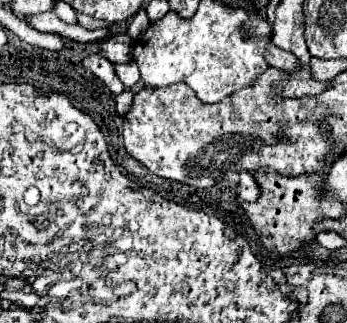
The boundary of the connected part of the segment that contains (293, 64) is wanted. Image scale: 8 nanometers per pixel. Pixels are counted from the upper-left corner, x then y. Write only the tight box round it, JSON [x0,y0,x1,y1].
[266,44,298,72]

